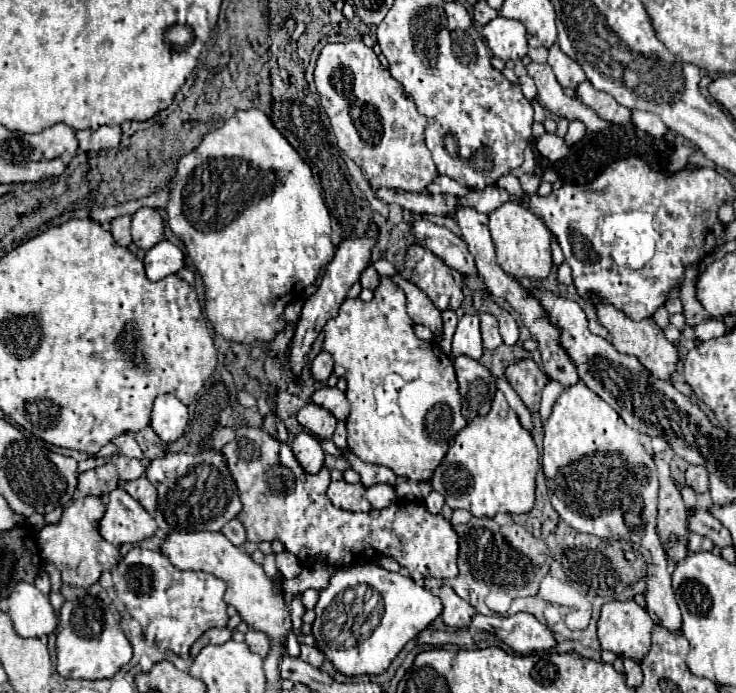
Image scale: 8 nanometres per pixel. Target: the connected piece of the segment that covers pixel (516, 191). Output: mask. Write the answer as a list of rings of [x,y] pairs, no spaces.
[[[504,175],[496,185],[498,187],[504,187],[510,195],[516,195],[516,197],[522,197],[524,195],[522,193],[522,187],[520,187],[520,181],[518,181],[516,175]]]

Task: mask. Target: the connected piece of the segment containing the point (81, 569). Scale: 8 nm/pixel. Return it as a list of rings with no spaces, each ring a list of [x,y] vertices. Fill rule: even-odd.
[[[80,497],[74,499],[62,513],[56,525],[44,525],[36,535],[36,545],[40,549],[42,559],[54,563],[60,573],[62,581],[76,587],[90,587],[98,581],[100,573],[110,569],[118,563],[118,547],[106,543],[98,531],[98,521],[102,519],[106,505],[100,497]]]

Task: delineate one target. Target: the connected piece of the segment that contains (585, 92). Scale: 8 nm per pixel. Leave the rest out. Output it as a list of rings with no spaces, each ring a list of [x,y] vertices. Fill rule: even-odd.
[[[582,81],[576,89],[578,99],[588,105],[590,109],[596,111],[596,115],[604,121],[610,123],[628,123],[630,121],[630,109],[622,107],[620,103],[616,103],[616,99],[612,95],[606,95],[602,91],[596,91],[588,81]]]

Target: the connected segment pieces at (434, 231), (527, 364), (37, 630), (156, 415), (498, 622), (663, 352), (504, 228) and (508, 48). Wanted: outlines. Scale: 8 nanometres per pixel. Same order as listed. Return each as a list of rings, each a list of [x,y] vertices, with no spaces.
[[[418,217],[412,221],[412,235],[418,243],[424,243],[434,255],[438,255],[448,267],[456,269],[458,273],[476,273],[474,257],[468,253],[466,243],[446,227]]]
[[[528,357],[520,359],[506,367],[506,379],[512,389],[520,395],[530,413],[538,413],[540,409],[540,393],[544,385],[550,381],[548,375]]]
[[[18,583],[8,597],[10,617],[20,637],[46,637],[58,631],[58,619],[48,601],[32,583]]]
[[[160,395],[152,407],[152,429],[164,443],[176,441],[188,425],[188,409],[174,395]]]
[[[476,613],[472,627],[498,635],[508,647],[512,647],[514,653],[520,655],[556,647],[554,633],[530,613],[516,613],[508,617]]]
[[[596,303],[596,311],[598,311],[598,319],[600,323],[608,329],[608,333],[612,335],[612,345],[624,353],[624,355],[634,355],[654,377],[668,381],[674,373],[676,373],[676,363],[680,359],[680,351],[674,343],[670,343],[664,337],[664,331],[654,323],[652,317],[642,319],[642,321],[632,321],[630,317],[626,317],[620,309],[612,307],[612,305],[604,305],[604,303]]]
[[[502,203],[490,213],[490,233],[498,255],[498,265],[516,279],[546,279],[552,269],[552,249],[550,249],[550,231],[546,225],[526,207],[518,203]]]
[[[498,15],[490,23],[482,27],[482,37],[490,51],[500,57],[502,61],[518,61],[526,55],[528,43],[526,43],[526,29],[516,19],[506,19]]]

